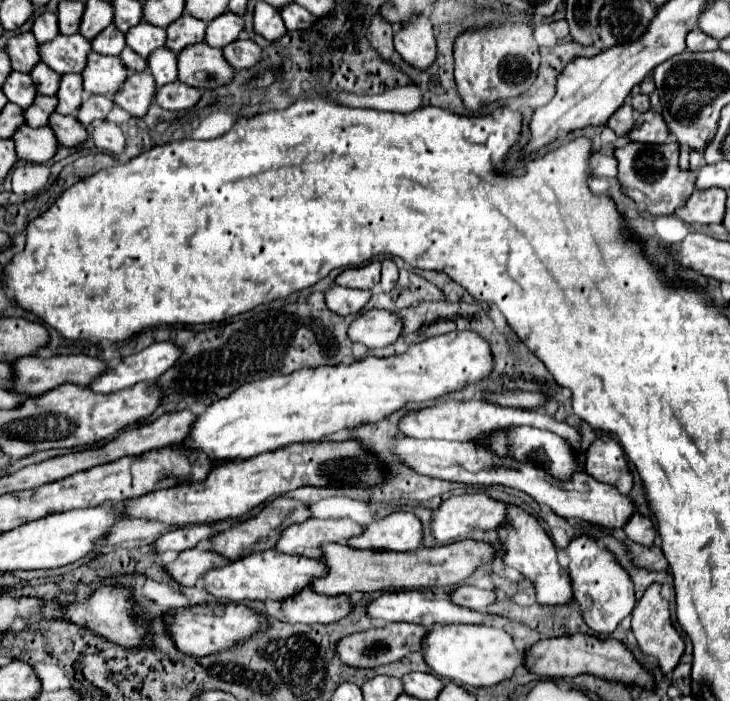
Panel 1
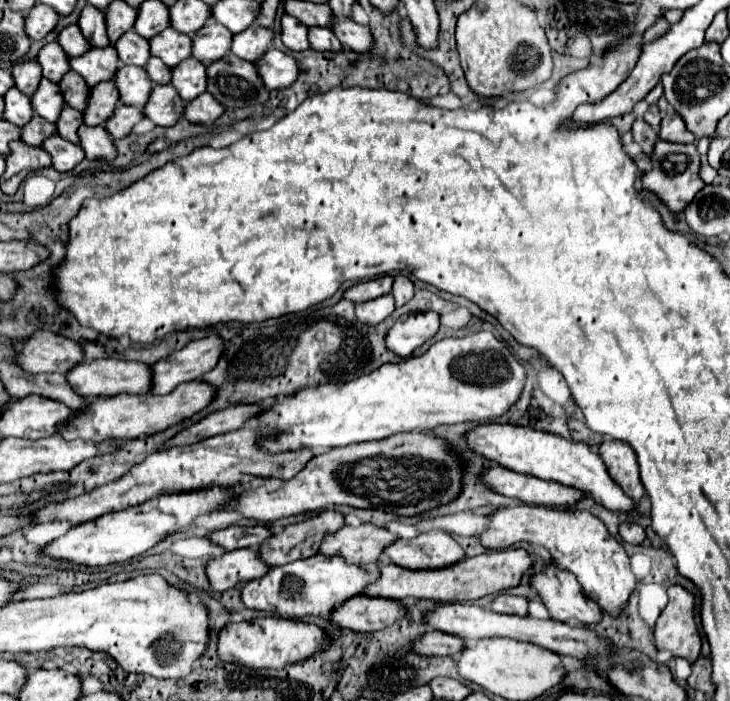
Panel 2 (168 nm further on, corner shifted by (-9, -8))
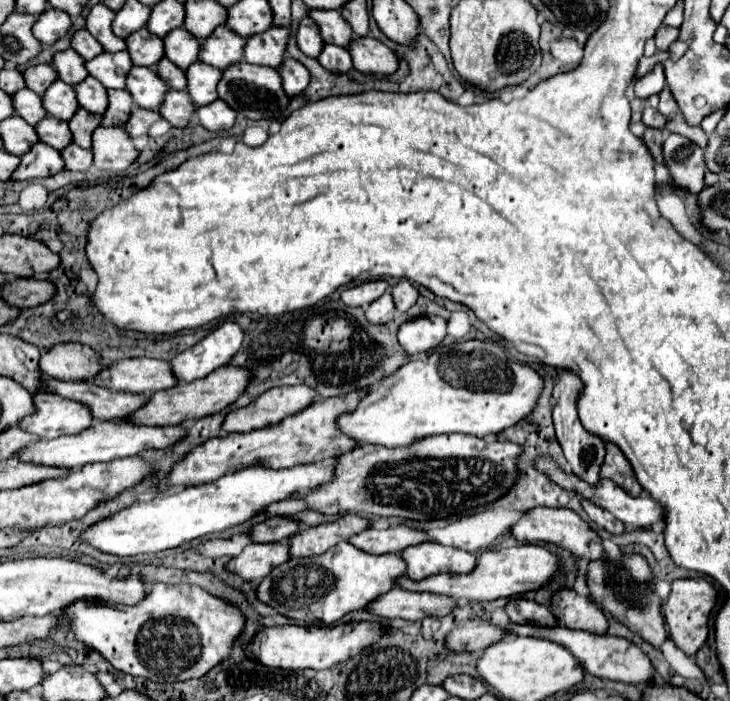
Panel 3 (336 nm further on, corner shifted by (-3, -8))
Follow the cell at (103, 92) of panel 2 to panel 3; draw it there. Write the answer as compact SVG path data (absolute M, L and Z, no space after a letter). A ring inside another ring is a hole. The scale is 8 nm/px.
M109 90L109 108L103 114L101 126L123 126L131 116L133 100L127 90Z

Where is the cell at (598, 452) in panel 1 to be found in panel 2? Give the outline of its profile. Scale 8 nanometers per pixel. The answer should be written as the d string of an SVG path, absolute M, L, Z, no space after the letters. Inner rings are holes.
M603 442L599 446L599 454L607 466L609 476L615 484L621 486L623 492L627 492L635 502L645 494L645 488L639 480L639 466L637 456L627 442Z

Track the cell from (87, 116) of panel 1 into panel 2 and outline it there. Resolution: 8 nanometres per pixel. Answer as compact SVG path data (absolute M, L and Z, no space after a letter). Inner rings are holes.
M117 104L113 116L105 122L105 130L117 140L123 138L131 132L133 124L139 122L143 118L143 110L135 108L135 106L125 106L125 104Z

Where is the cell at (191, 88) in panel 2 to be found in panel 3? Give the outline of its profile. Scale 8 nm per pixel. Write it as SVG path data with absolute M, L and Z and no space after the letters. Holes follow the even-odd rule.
M195 62L185 74L189 82L187 92L191 94L195 106L207 106L219 98L217 84L219 84L219 76L223 74L219 68L213 68L205 62Z

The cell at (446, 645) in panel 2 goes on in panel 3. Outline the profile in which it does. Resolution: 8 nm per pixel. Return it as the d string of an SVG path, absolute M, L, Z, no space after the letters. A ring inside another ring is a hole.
M469 622L467 626L451 630L451 634L447 636L447 646L455 652L479 654L483 652L483 648L489 648L491 644L503 640L507 634L509 630L491 622Z

